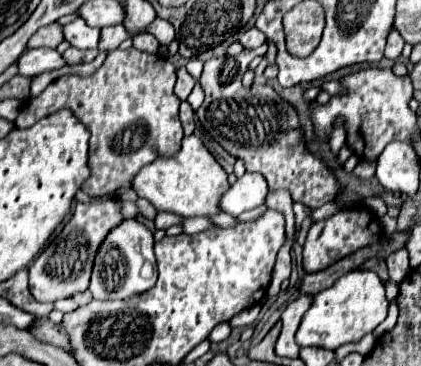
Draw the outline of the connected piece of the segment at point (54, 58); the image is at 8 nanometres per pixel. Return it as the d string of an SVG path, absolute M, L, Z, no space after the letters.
M27 49L19 57L19 73L25 77L35 77L45 71L53 71L65 65L65 59L55 49Z

